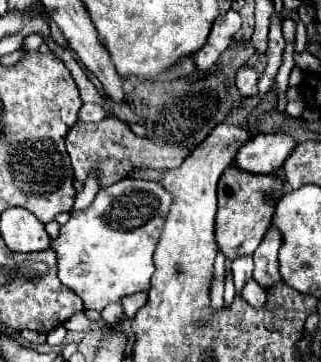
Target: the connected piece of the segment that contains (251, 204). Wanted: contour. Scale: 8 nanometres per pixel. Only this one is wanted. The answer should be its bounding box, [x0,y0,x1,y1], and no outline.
[215,166,281,260]

